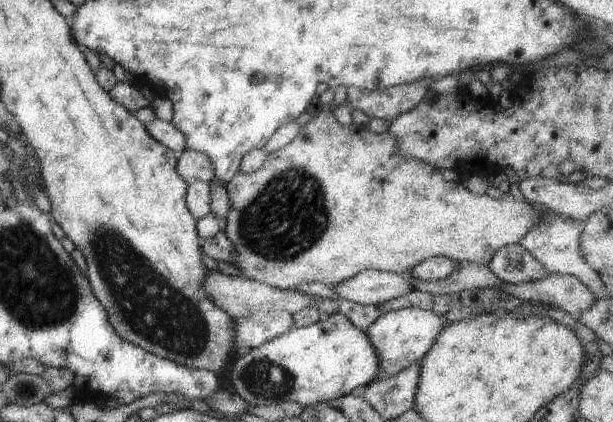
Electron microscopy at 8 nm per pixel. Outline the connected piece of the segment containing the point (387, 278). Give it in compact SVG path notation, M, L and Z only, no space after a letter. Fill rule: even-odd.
M371 269L338 283L333 290L338 297L360 303L360 305L386 303L390 299L396 299L396 297L408 293L408 291L414 291L404 276Z

